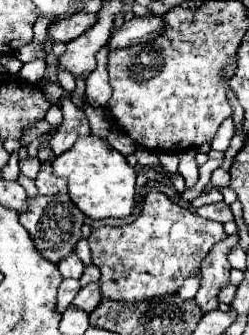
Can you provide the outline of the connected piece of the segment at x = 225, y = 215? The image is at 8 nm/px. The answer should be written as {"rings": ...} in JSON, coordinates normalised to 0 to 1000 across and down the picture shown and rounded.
{"rings":[[[867,603],[867,609],[835,609],[835,615],[811,615],[787,627],[811,651],[835,651],[835,657],[876,657],[876,663],[924,663],[932,657],[932,633],[924,633],[924,615],[908,603]]]}

